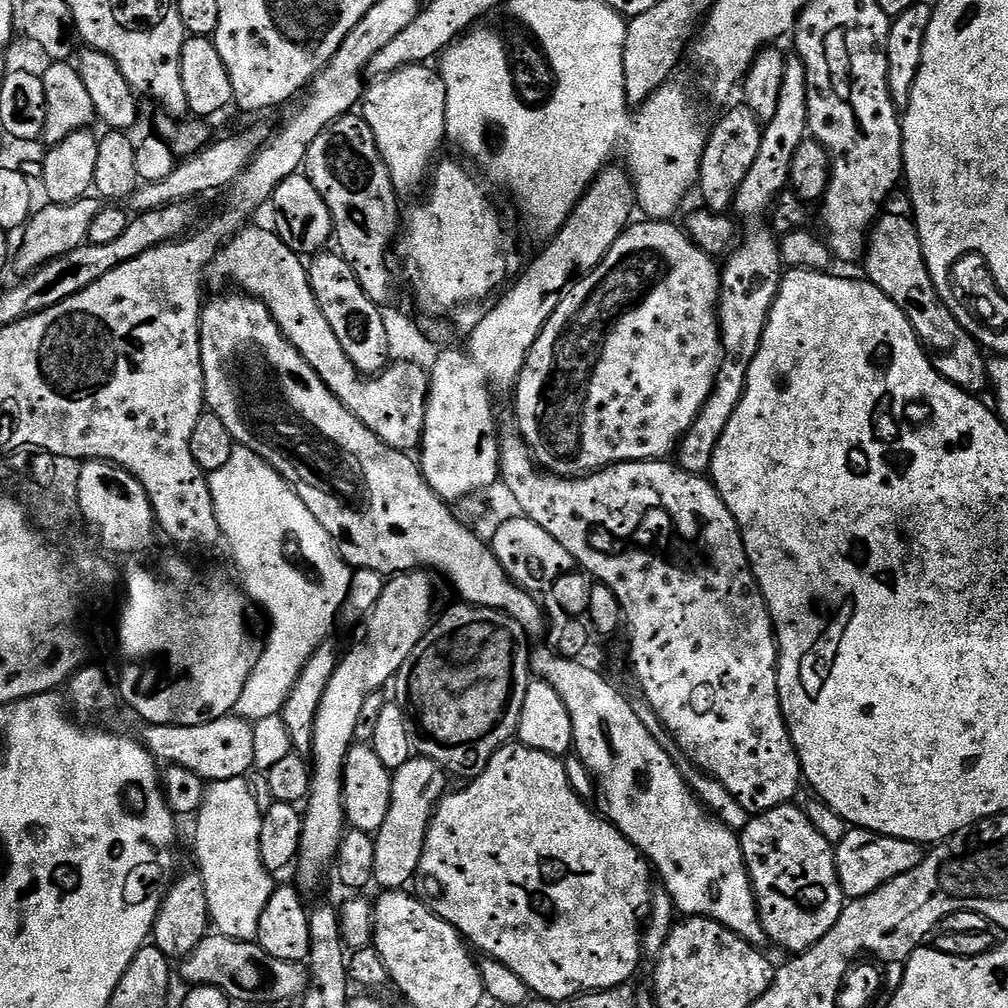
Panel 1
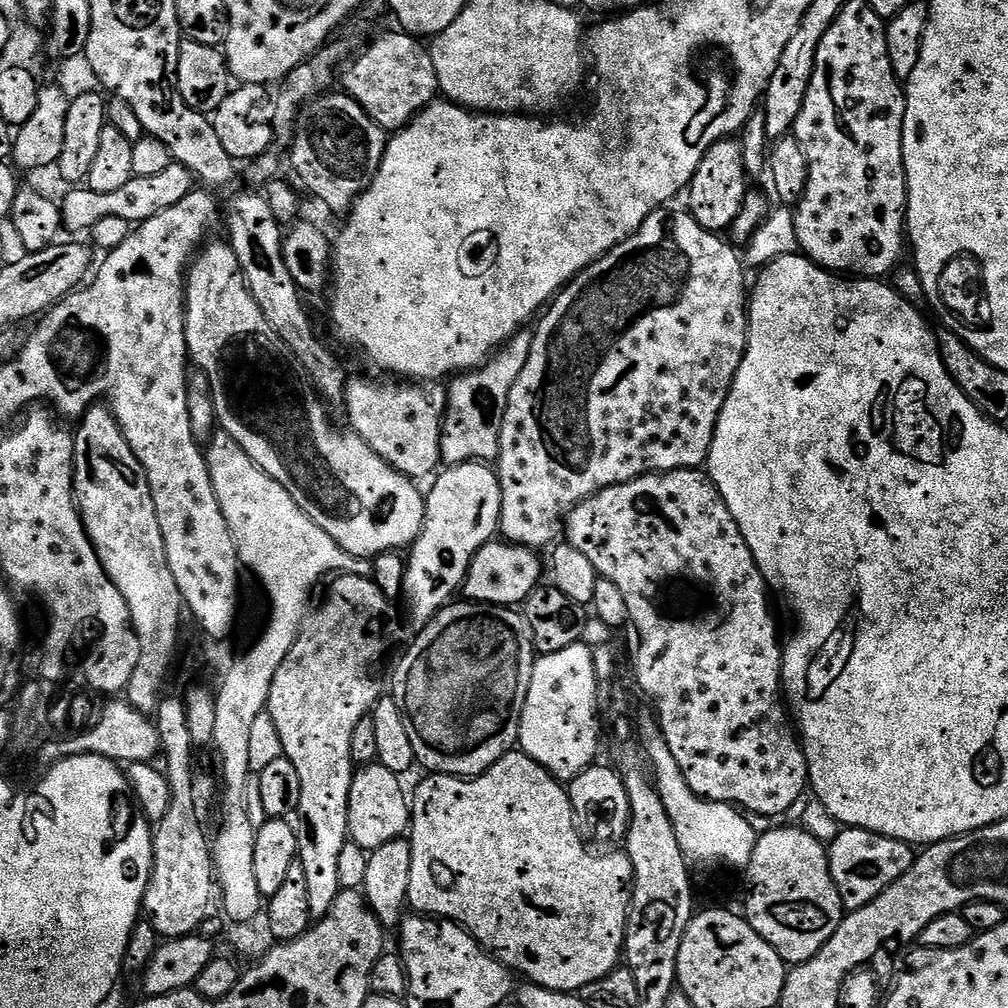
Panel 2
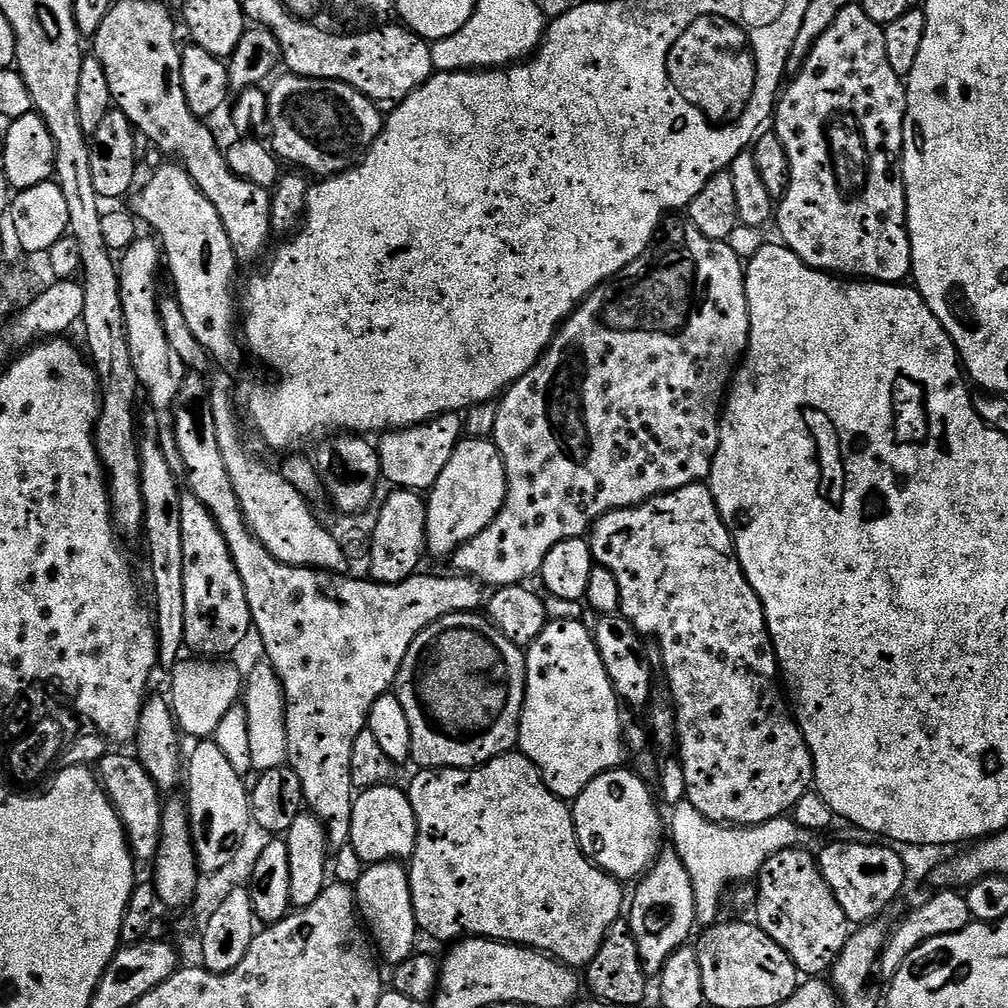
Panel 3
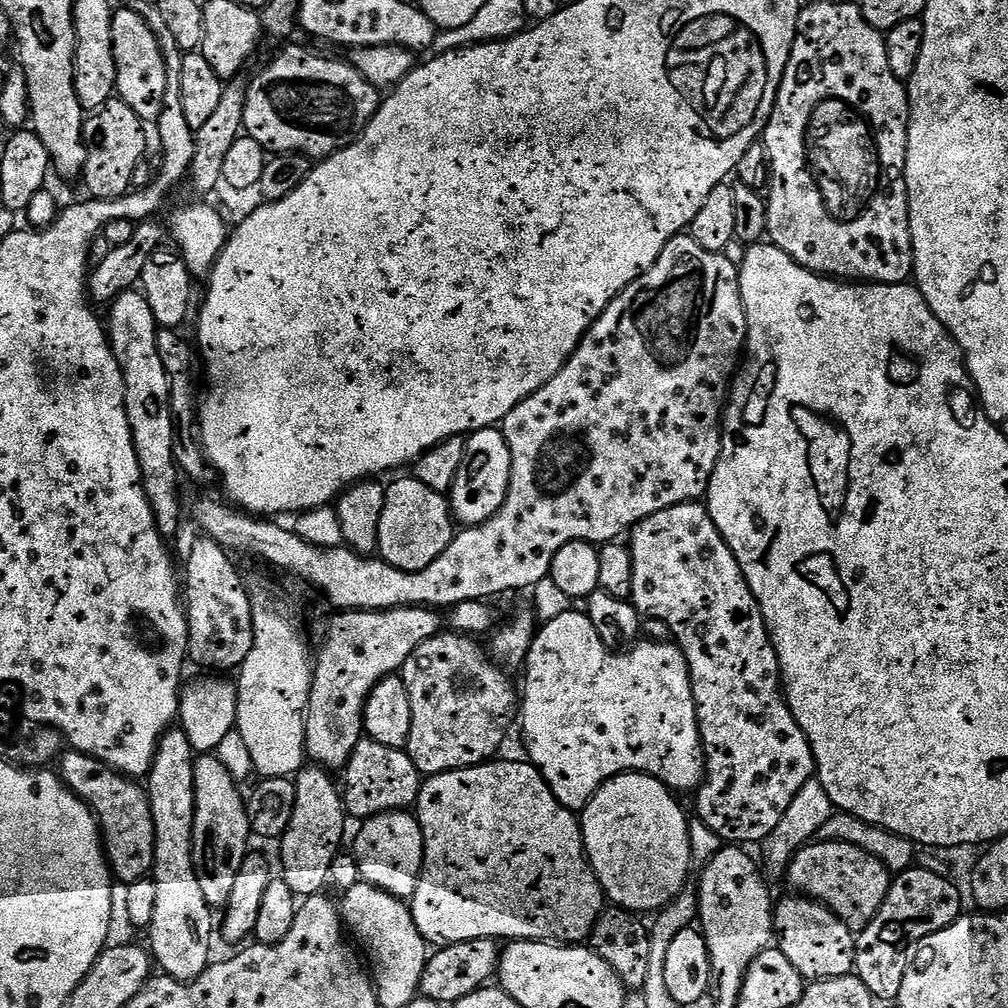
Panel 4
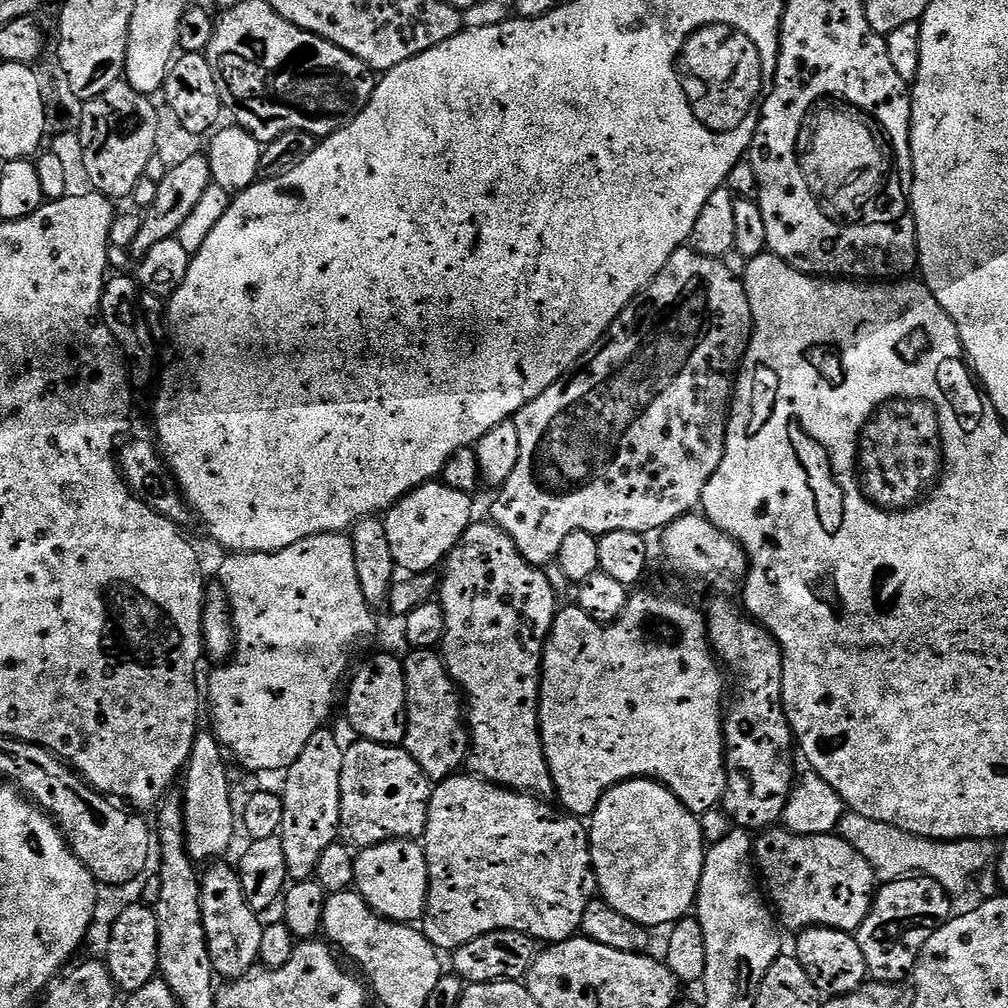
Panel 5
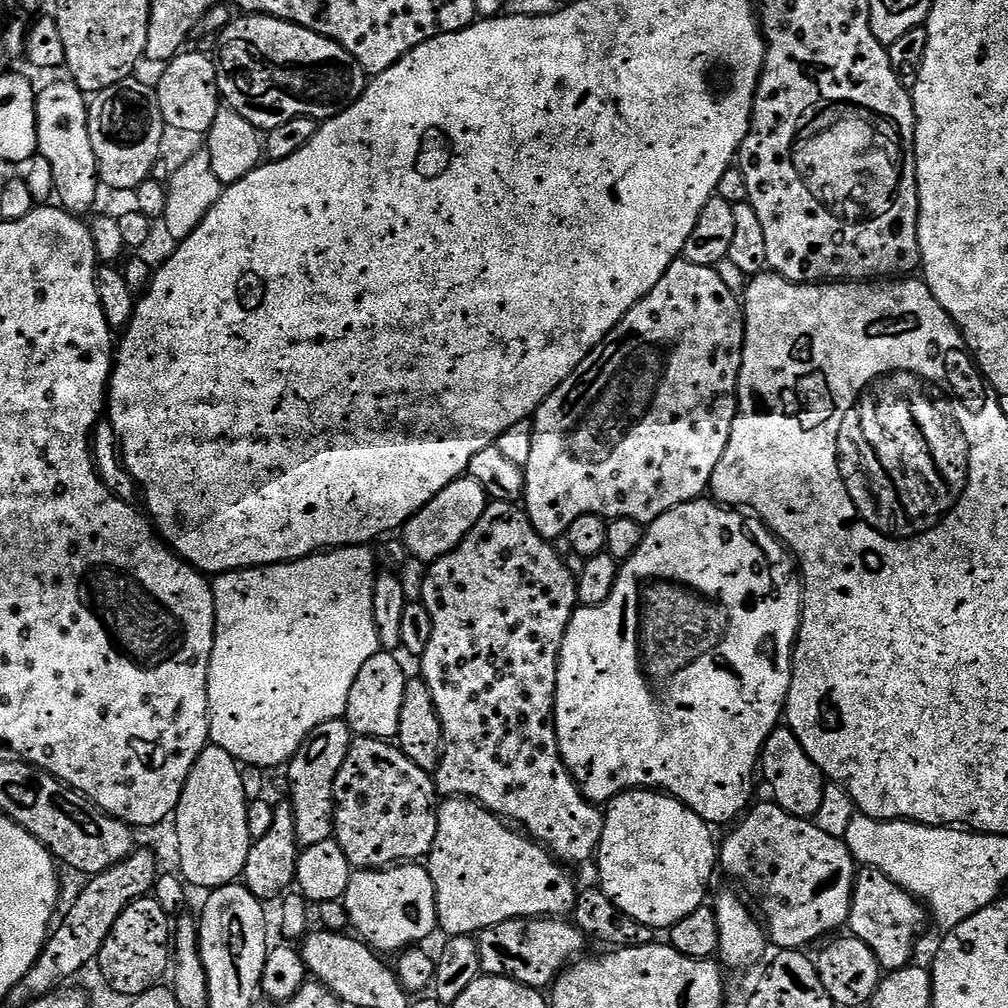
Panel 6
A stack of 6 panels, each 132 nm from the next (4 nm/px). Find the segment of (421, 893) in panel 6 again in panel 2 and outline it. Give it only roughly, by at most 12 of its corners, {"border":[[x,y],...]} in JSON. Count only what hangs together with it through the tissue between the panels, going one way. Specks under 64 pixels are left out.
{"border":[[380,763],[352,777],[351,843],[371,854],[410,828],[401,777]]}

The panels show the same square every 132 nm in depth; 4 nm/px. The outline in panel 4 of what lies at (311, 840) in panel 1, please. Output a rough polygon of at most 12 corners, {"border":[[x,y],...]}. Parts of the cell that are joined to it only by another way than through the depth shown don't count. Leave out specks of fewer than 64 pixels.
{"border":[[499,427],[471,433],[452,483],[461,525],[494,518],[508,497],[510,446]]}

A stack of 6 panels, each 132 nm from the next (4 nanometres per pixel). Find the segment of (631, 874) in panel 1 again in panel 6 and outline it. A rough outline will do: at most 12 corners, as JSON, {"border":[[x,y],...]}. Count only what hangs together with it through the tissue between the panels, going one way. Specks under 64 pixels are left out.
{"border":[[474,800],[426,857],[445,937],[575,913],[571,871]]}

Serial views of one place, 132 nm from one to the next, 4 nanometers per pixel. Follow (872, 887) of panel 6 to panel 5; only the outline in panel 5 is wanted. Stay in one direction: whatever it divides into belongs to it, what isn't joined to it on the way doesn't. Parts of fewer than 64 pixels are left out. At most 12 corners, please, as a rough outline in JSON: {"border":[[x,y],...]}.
{"border":[[929,876],[881,883],[854,934],[869,977],[907,981],[952,919]]}

